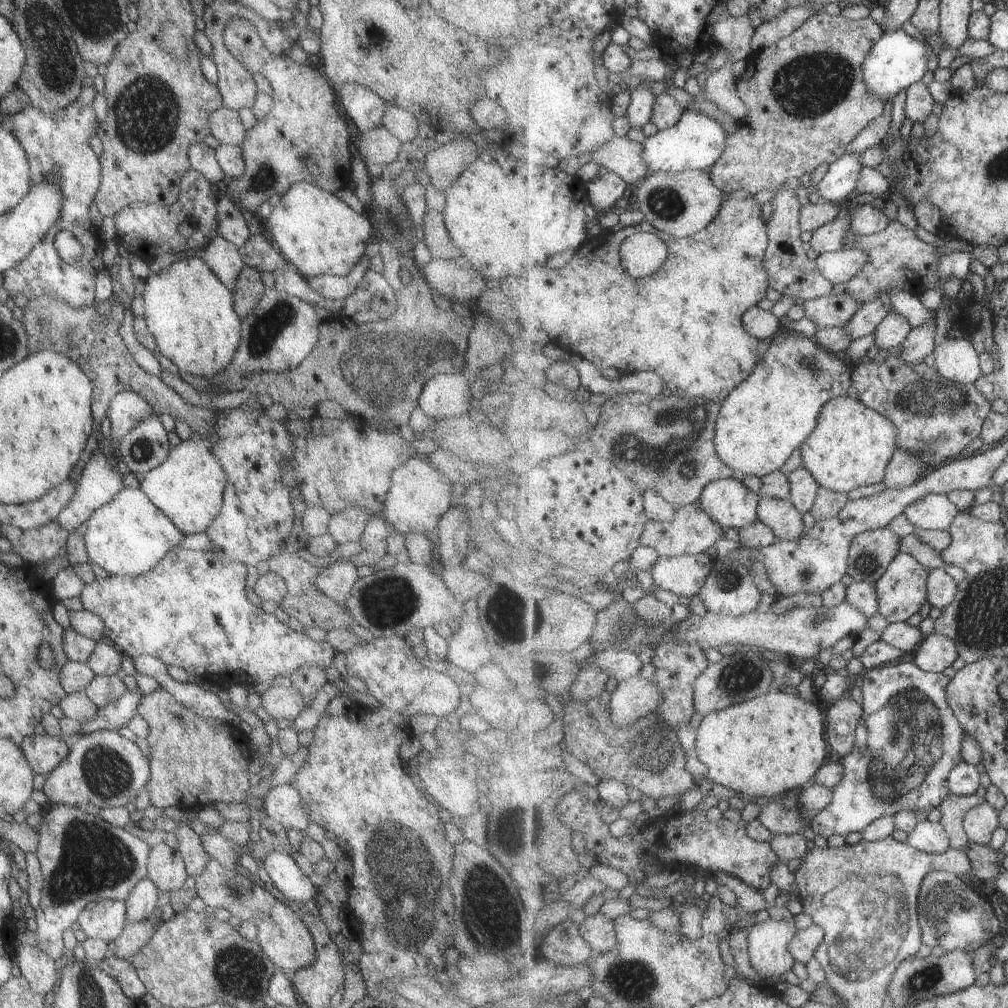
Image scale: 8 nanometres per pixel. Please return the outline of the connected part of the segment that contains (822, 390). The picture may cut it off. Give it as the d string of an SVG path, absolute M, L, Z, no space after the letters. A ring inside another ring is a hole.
M781 332L776 336L772 342L771 346L768 348L767 352L763 355L763 358L759 360L756 364L755 370L751 373L751 376L745 382L741 383L739 386L736 386L736 389L729 394L729 396L723 400L722 407L716 422L716 435L714 438L714 443L716 446L717 454L720 456L720 459L729 467L732 468L737 476L758 476L763 478L768 474L775 473L776 471L789 460L789 456L797 450L809 437L812 436L813 431L818 425L820 410L828 404L829 401L832 401L834 398L846 396L849 394L849 386L852 386L852 371L854 370L854 363L847 361L842 354L832 353L825 350L819 344L815 342L813 337L803 337L801 334L792 333L792 332Z

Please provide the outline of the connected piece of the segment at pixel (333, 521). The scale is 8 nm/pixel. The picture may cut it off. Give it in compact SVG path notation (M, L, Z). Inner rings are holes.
M347 507L342 511L330 515L327 533L337 545L348 542L361 542L364 538L363 527L369 515L359 507Z

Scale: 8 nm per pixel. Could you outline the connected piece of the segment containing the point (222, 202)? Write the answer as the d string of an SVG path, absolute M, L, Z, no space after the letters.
M221 191L216 200L216 234L237 248L251 236L236 204Z

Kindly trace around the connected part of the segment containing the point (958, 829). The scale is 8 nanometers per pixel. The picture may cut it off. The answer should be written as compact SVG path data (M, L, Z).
M951 795L947 797L939 807L943 818L941 824L946 828L950 836L951 846L961 852L965 852L969 858L971 854L967 852L966 847L971 844L964 829L964 820L966 814L976 806L985 803L981 796L971 795Z

